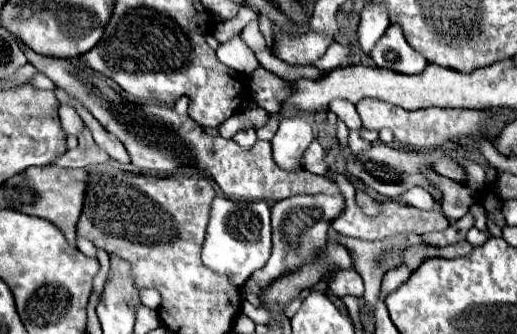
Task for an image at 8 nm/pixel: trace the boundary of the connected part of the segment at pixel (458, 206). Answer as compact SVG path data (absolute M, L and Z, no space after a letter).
M422 168L421 171L434 183L439 184L439 188L443 190L443 214L453 222L459 220L461 216L465 216L469 212L469 206L475 202L475 194L471 192L471 188L467 188L465 184L453 182L449 178L443 178L436 174L430 168Z

